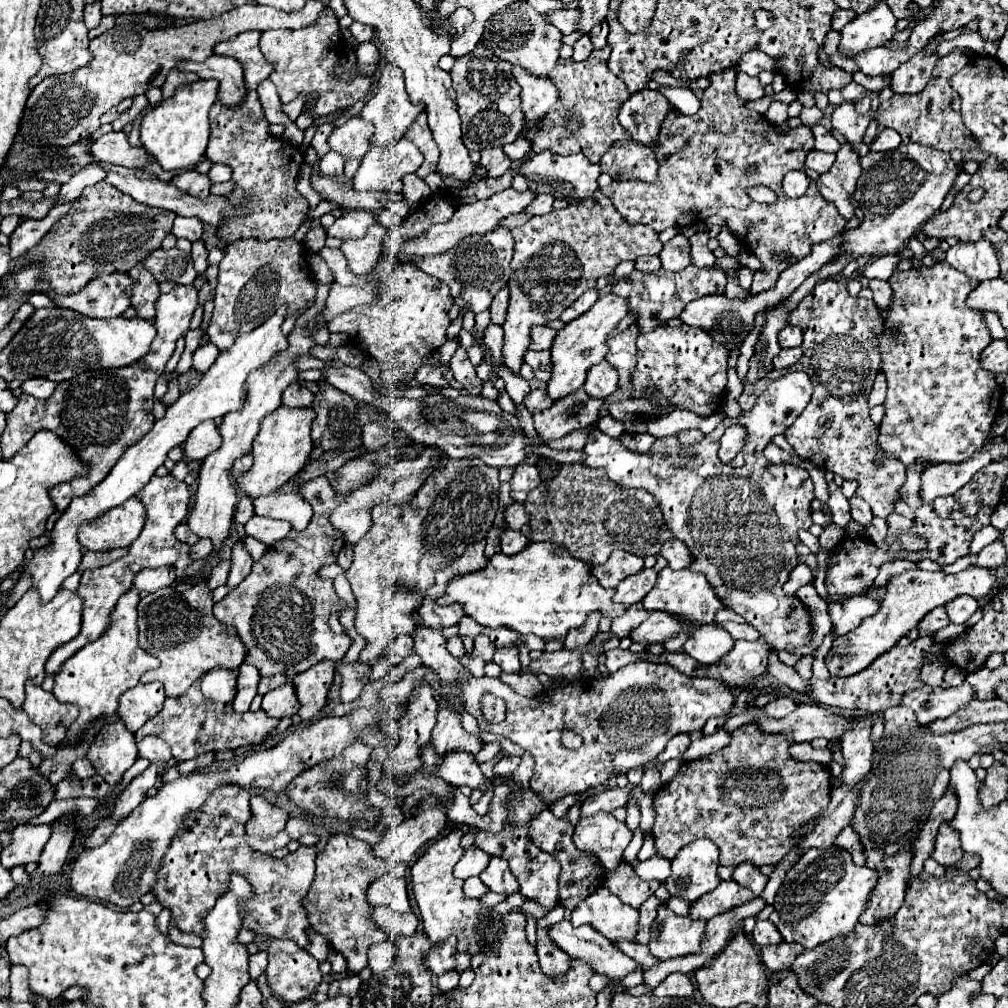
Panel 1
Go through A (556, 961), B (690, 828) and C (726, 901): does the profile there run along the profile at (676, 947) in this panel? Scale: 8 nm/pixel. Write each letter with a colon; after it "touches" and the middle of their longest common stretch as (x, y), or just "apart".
A: apart
B: apart
C: touches (697, 918)

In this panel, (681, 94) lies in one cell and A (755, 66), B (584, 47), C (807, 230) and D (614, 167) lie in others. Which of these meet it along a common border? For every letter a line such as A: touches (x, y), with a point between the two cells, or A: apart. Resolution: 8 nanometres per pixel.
A: apart
B: apart
C: touches (686, 113)
D: apart

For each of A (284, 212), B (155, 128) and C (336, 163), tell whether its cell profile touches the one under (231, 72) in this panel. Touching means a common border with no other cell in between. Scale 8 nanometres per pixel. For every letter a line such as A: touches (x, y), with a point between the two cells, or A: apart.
A: touches (232, 106)
B: touches (213, 79)
C: apart

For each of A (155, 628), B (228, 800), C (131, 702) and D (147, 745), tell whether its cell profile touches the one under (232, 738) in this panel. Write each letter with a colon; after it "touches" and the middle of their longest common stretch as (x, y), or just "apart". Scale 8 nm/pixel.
A: touches (199, 678)
B: apart
C: touches (153, 716)
D: touches (161, 739)

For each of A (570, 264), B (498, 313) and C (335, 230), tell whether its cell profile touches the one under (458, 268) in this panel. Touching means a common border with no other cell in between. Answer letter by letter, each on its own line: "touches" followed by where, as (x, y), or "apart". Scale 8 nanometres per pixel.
A: touches (512, 257)
B: touches (495, 296)
C: apart

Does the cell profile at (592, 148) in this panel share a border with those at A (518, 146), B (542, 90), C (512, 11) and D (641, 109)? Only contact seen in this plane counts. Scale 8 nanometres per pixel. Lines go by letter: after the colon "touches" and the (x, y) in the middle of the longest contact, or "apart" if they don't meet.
A: touches (528, 141)
B: touches (551, 108)
C: touches (553, 68)
D: touches (618, 119)

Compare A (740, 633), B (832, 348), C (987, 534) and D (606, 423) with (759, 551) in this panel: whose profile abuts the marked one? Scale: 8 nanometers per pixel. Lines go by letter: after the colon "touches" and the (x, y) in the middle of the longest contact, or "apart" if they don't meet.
A: touches (753, 627)
B: touches (810, 397)
C: apart
D: touches (605, 433)

